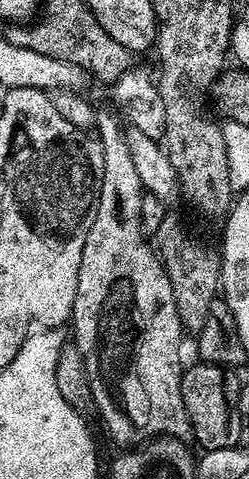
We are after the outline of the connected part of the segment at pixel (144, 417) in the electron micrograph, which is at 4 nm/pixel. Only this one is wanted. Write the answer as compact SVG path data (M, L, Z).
M100 106L96 109L94 135L102 144L102 190L98 198L98 210L94 218L94 226L90 226L90 234L86 234L86 246L82 246L82 266L78 266L78 290L74 294L70 329L72 328L74 334L72 336L83 356L87 378L89 378L89 385L91 386L91 401L95 408L97 406L109 436L116 443L120 444L119 447L129 448L135 447L137 444L142 444L147 440L156 439L160 435L184 440L191 435L191 428L181 394L181 378L183 376L184 362L182 362L179 343L184 336L180 326L180 319L178 318L178 310L176 309L174 290L170 286L168 272L164 269L157 249L153 245L152 248L148 245L149 237L144 231L142 222L142 202L145 196L142 178L138 178L138 169L134 167L134 158L130 154L130 146L124 137L126 131L125 125L122 123L121 117L111 107L109 108Z

